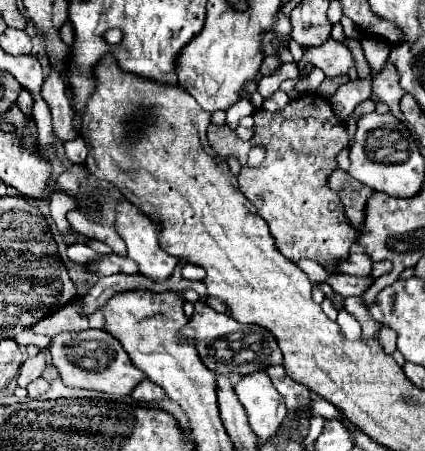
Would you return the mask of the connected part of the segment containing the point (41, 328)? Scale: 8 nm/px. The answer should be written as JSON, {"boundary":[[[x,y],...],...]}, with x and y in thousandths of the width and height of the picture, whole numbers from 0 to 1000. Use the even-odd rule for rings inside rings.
{"boundary":[[[181,656],[176,665],[167,665],[162,674],[134,683],[129,692],[111,696],[106,705],[96,705],[82,723],[78,736],[82,741],[139,741],[139,736],[162,736],[162,732],[200,732],[200,727],[242,727],[247,723],[247,705],[242,705],[242,687],[233,683],[224,696],[191,701],[186,696],[186,665],[191,656]]]}

